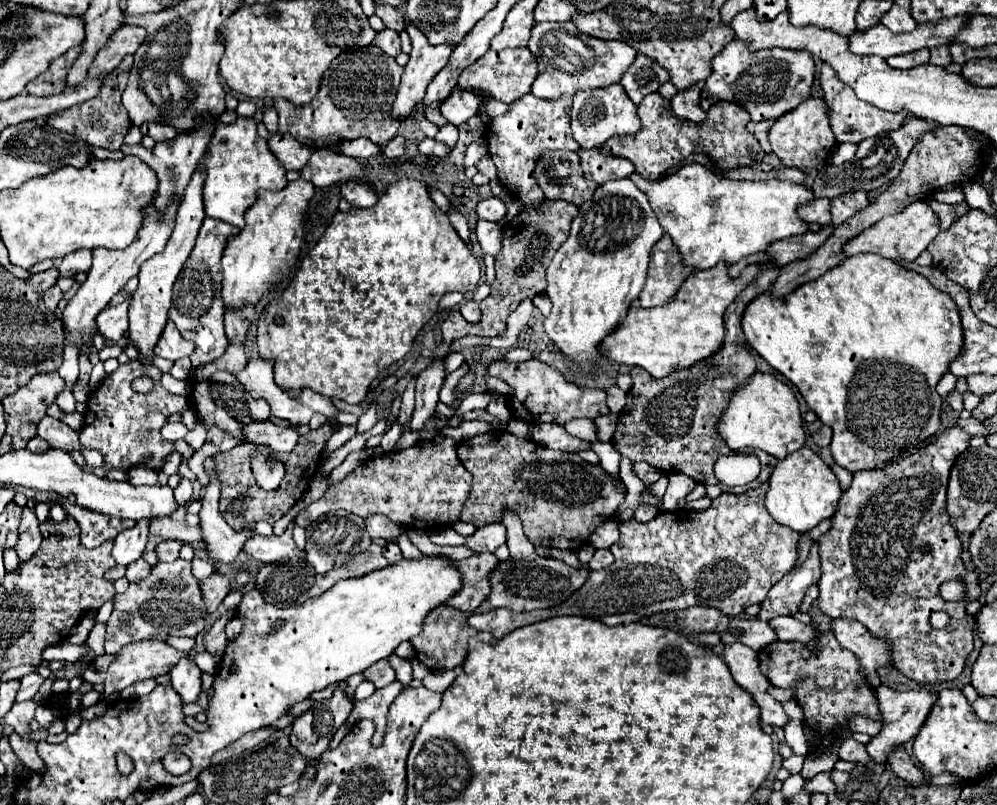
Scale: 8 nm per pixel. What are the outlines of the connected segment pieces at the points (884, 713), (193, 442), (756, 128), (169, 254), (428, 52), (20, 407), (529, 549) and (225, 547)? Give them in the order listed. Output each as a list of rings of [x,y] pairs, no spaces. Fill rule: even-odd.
[[[878,686],[876,688],[876,700],[878,700],[878,708],[880,708],[880,716],[882,716],[882,728],[880,732],[870,740],[868,748],[868,756],[872,758],[874,764],[886,764],[888,754],[892,754],[898,746],[906,744],[908,740],[912,740],[920,726],[924,724],[932,704],[936,702],[936,692],[928,692],[928,690],[910,690],[910,692],[896,692],[888,686]]]
[[[192,408],[192,412],[194,412],[194,422],[196,422],[196,426],[194,426],[194,430],[190,430],[190,432],[186,434],[184,440],[186,440],[192,448],[198,450],[198,448],[204,444],[204,440],[206,440],[206,428],[204,428],[204,420],[200,420],[196,408]]]
[[[766,120],[766,122],[752,122],[752,124],[750,124],[752,134],[754,134],[754,136],[758,136],[758,138],[762,140],[762,146],[766,146],[766,152],[770,152],[770,146],[768,146],[768,142],[764,140],[764,136],[766,136],[766,132],[768,132],[770,124],[772,124],[772,120]]]
[[[198,168],[192,174],[192,180],[184,192],[184,200],[180,202],[180,208],[178,208],[176,226],[172,230],[172,236],[170,236],[166,248],[160,254],[146,260],[140,268],[140,274],[138,274],[140,284],[138,284],[138,290],[132,294],[132,304],[128,310],[130,338],[136,342],[140,354],[152,356],[152,348],[154,348],[154,344],[156,344],[156,340],[158,340],[158,336],[160,336],[160,332],[168,320],[168,310],[172,306],[172,284],[178,278],[190,250],[194,248],[198,228],[202,226],[202,220],[206,218],[204,206],[202,206],[202,182],[204,182],[204,170]]]
[[[406,22],[406,32],[412,38],[412,52],[410,52],[410,62],[404,66],[402,84],[398,88],[398,96],[392,108],[392,116],[396,118],[410,116],[414,104],[420,98],[424,98],[426,86],[444,68],[454,48],[454,44],[442,44],[442,46],[428,44],[428,38],[412,22]]]
[[[50,372],[50,374],[36,374],[32,376],[32,380],[20,388],[16,394],[2,398],[2,406],[6,412],[6,432],[4,432],[4,446],[8,450],[20,450],[26,448],[28,440],[32,440],[36,436],[36,424],[46,416],[46,408],[52,404],[50,396],[58,396],[62,392],[64,380],[58,372]],[[44,386],[52,386],[52,390],[44,390]]]
[[[502,512],[502,524],[508,532],[506,544],[510,548],[510,558],[506,562],[500,562],[490,578],[490,584],[492,584],[490,596],[494,596],[494,608],[504,606],[514,612],[550,608],[550,606],[562,604],[586,582],[588,578],[586,568],[570,568],[562,560],[556,560],[556,558],[540,558],[536,554],[534,544],[524,536],[520,518],[514,512]]]
[[[212,456],[204,460],[204,472],[208,474],[208,486],[204,486],[204,496],[202,496],[200,528],[210,552],[208,556],[214,562],[232,562],[252,534],[272,534],[272,526],[268,522],[258,522],[254,532],[246,534],[234,532],[218,512],[220,480],[216,476],[216,460]]]

